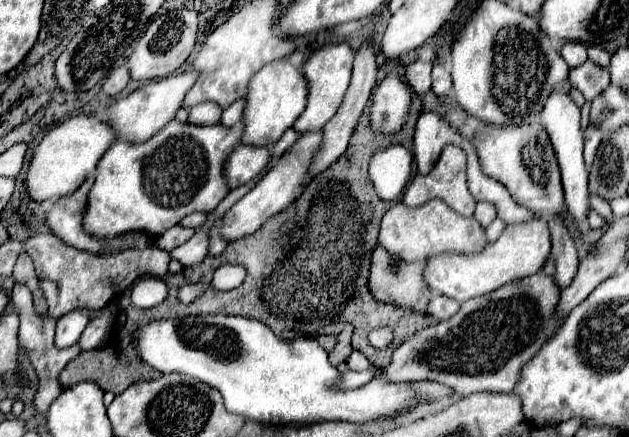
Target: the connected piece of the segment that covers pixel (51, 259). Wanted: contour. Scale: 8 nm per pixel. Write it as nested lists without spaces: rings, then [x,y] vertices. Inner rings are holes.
[[[48,229],[30,237],[26,245],[30,245],[26,253],[34,261],[40,289],[46,291],[46,299],[50,307],[58,307],[58,317],[68,313],[68,309],[74,309],[74,307],[102,309],[124,289],[128,289],[138,277],[142,275],[162,277],[168,271],[168,261],[170,261],[168,253],[164,249],[158,249],[156,245],[150,245],[146,249],[126,249],[116,255],[84,253],[74,249],[72,245],[64,245],[64,241],[58,235],[50,233]],[[52,291],[54,291],[54,297],[52,297]]]

